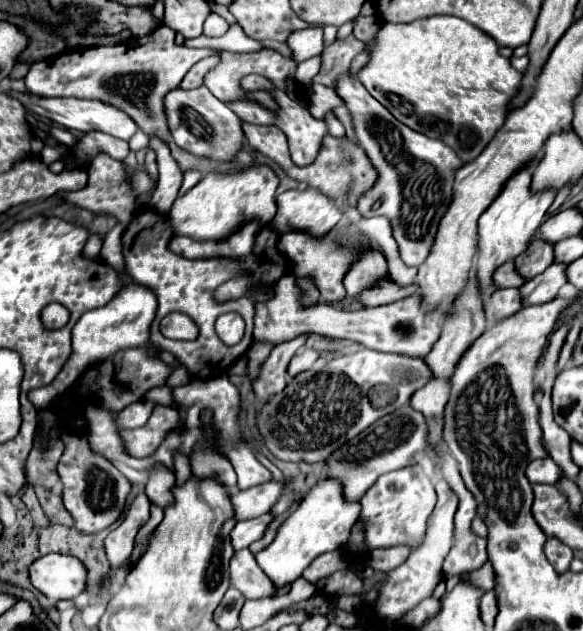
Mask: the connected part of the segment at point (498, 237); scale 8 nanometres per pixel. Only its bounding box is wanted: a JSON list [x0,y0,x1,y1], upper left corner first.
[476,155,556,297]

